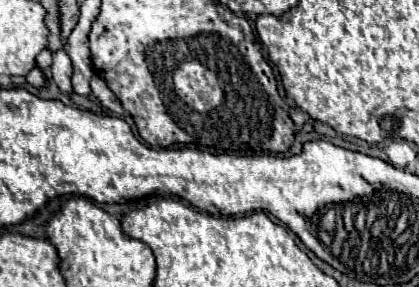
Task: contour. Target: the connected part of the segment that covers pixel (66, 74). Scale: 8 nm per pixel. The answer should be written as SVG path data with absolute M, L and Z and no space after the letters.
M60 48L58 52L54 52L54 64L52 64L52 80L58 84L58 88L64 94L72 94L72 86L70 86L70 76L72 76L72 62L70 56L64 48Z

